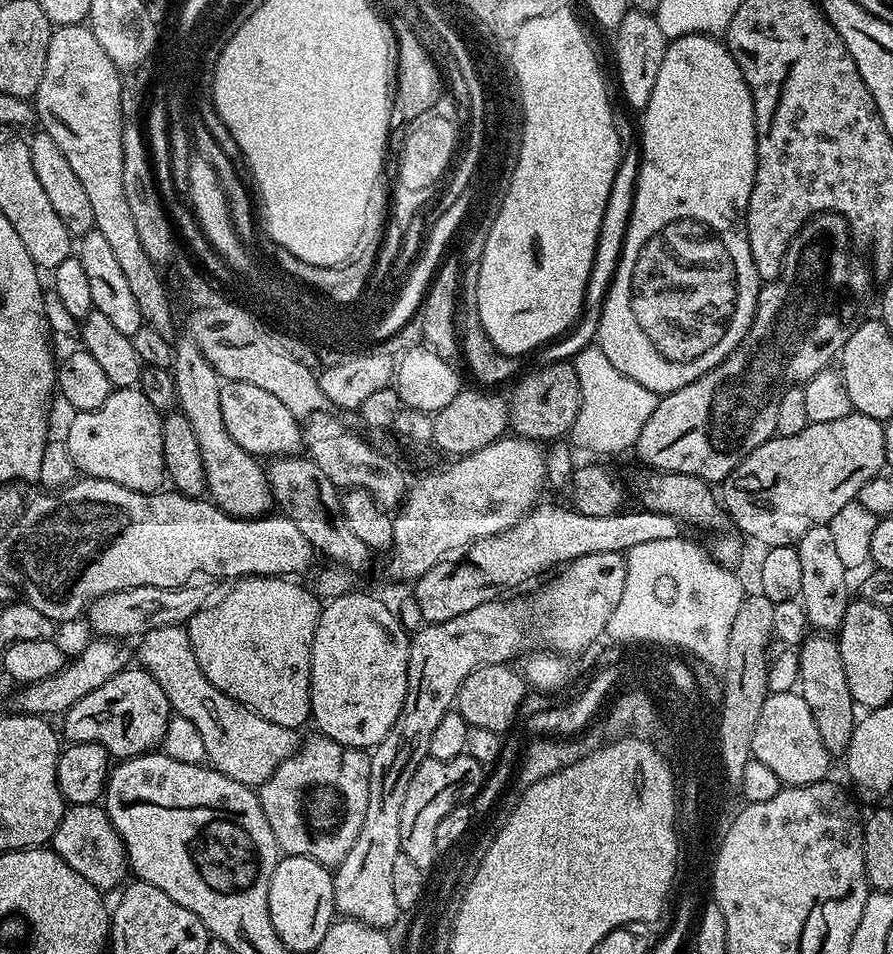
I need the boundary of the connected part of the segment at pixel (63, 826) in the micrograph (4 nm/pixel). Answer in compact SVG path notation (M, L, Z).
M99 803L65 807L64 817L58 822L58 830L54 830L50 847L62 862L66 862L66 866L70 866L70 870L78 870L78 874L99 888L101 893L108 894L111 888L119 889L125 883L124 875L129 875L128 855L122 838Z

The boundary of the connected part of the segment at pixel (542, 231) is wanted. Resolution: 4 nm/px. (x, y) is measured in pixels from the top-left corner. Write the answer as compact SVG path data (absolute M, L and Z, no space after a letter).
M546 18L532 20L527 24L524 32L519 32L520 42L516 48L516 68L522 73L522 83L525 89L526 105L526 135L524 136L524 150L518 154L517 166L513 171L510 188L505 192L502 206L494 215L490 226L489 236L484 238L484 252L481 255L481 273L478 274L477 302L478 315L482 326L489 335L490 342L506 356L526 357L527 352L540 348L551 342L555 336L560 336L580 316L584 308L584 295L588 292L588 279L592 276L592 263L598 260L596 243L598 230L602 226L602 214L606 210L606 202L610 198L610 186L614 186L614 174L620 165L622 143L616 133L616 124L612 121L612 104L608 101L608 92L604 89L604 80L600 77L600 64L596 61L596 52L590 41L584 37L581 22L574 22L567 18Z

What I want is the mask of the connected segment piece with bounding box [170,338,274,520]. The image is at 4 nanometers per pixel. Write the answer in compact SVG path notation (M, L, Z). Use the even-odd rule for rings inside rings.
M189 338L175 341L170 375L176 383L179 411L189 420L201 450L207 495L230 516L240 516L243 520L263 517L274 504L265 465L230 438L230 430L226 430L223 422L219 397L222 379L195 341Z

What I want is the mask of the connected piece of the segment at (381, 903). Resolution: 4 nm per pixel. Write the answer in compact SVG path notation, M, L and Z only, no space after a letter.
M607 552L606 554L586 554L582 558L572 561L571 564L563 565L559 569L560 577L557 580L552 580L545 586L544 592L537 594L533 600L504 600L505 598L497 598L486 602L482 606L474 606L474 610L466 610L466 614L458 614L458 618L450 618L450 622L438 622L437 624L425 623L424 629L421 632L412 632L410 643L408 645L408 693L404 699L402 710L398 714L398 718L394 722L394 726L390 726L390 734L386 734L386 738L382 738L382 742L376 745L371 753L370 759L370 794L366 798L366 818L362 818L362 830L358 834L358 838L354 842L354 846L350 846L350 854L346 854L346 858L341 864L336 865L332 881L334 882L334 902L336 903L337 913L341 917L350 920L360 920L364 924L371 924L374 928L381 930L391 929L391 924L395 922L399 916L402 916L402 909L398 906L398 902L394 902L394 885L393 871L394 858L402 855L400 850L400 831L402 830L402 801L406 798L406 790L410 786L410 778L414 778L414 774L418 770L418 766L423 760L429 759L428 751L430 750L430 734L434 734L435 727L438 722L442 722L442 718L447 712L453 711L456 695L462 686L462 682L466 682L468 675L475 668L481 668L483 664L508 664L516 655L531 653L534 649L546 649L553 654L559 654L565 658L572 658L575 652L584 652L599 636L605 635L608 627L608 619L610 614L614 614L614 606L618 606L618 601L622 598L622 589L626 586L626 566L628 565L625 553L622 552Z

